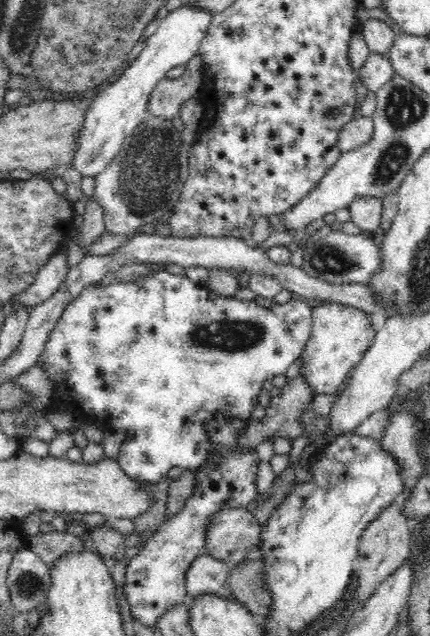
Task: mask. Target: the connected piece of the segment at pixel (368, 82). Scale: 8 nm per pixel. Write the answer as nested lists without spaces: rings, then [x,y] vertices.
[[[371,52],[357,74],[365,87],[370,92],[376,93],[382,86],[386,86],[386,83],[390,82],[390,79],[395,75],[389,59],[389,52],[384,52],[384,54]]]

